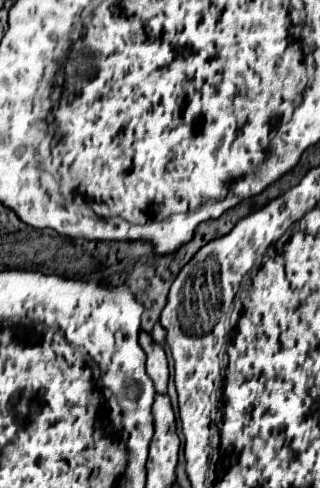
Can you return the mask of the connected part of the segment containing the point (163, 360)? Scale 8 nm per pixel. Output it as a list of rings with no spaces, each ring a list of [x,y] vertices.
[[[149,333],[139,335],[139,345],[143,347],[147,355],[147,375],[151,377],[157,393],[167,393],[167,381],[169,381],[169,369],[167,369],[167,357],[161,345],[153,343]]]

